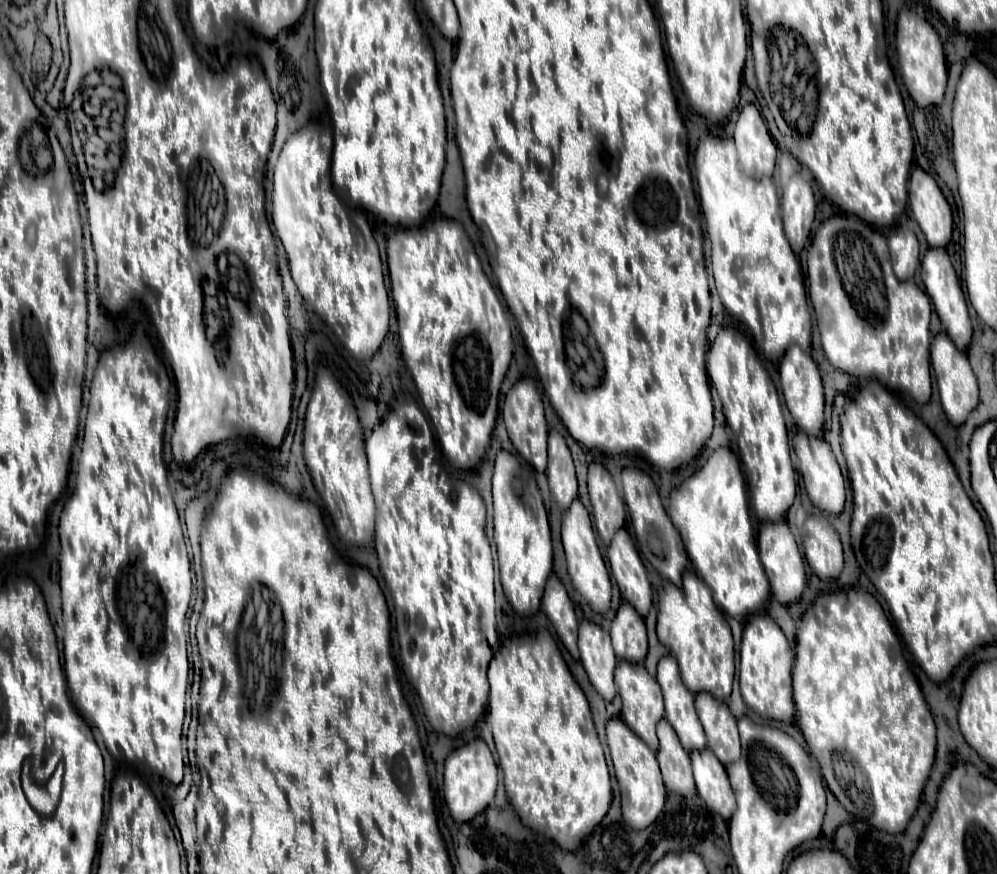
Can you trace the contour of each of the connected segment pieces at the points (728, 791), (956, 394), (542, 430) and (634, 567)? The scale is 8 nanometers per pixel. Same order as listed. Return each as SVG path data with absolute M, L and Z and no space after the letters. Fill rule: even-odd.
M708 749L692 751L690 759L698 795L714 813L720 813L724 819L730 819L736 809L736 795L728 781L726 767Z
M938 333L932 341L932 367L936 373L936 381L938 381L938 389L940 389L940 399L942 399L942 407L948 415L948 419L952 421L952 425L962 425L968 417L970 411L974 411L980 403L980 389L978 389L978 379L972 371L972 365L968 361L966 351L958 349L952 339L948 337L948 333Z
M520 379L508 393L506 393L506 401L504 401L504 411L502 411L510 441L514 443L516 451L534 465L536 471L546 471L546 439L548 439L548 427L546 427L546 419L544 419L544 407L542 407L542 399L540 393L536 391L534 383L530 379Z
M624 527L616 531L612 543L608 545L608 561L622 597L632 603L642 617L646 617L652 605L652 591L644 563L630 533Z

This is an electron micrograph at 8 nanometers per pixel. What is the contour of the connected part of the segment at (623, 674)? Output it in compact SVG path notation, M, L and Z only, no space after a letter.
M618 663L614 671L614 681L618 687L618 693L622 697L622 715L626 725L642 737L650 749L658 749L658 737L656 737L656 723L664 717L664 699L660 695L660 685L654 677L648 675L646 667L642 663Z

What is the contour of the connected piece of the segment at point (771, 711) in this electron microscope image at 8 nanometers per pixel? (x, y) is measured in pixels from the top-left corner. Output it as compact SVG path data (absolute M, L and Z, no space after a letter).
M768 613L754 615L746 627L740 649L740 691L744 703L758 715L776 721L794 719L794 701L792 701L792 649Z

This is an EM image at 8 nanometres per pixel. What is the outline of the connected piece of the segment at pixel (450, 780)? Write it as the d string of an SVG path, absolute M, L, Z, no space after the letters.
M476 737L474 741L454 749L446 757L444 765L444 797L450 807L450 813L456 821L470 821L476 813L484 811L492 801L496 793L496 783L498 783L498 771L494 757L486 745L484 739Z

